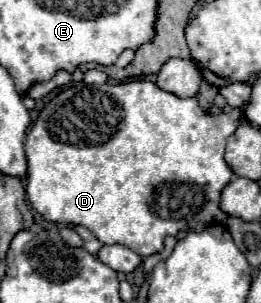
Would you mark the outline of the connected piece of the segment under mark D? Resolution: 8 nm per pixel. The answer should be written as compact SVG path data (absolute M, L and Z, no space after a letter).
M130 80L130 82L120 82L120 84L84 84L84 82L70 82L64 90L60 90L38 114L38 120L32 124L32 130L26 136L26 154L30 148L30 170L28 170L28 200L32 208L46 220L58 222L58 224L82 224L86 226L102 244L124 244L132 248L136 254L150 256L158 254L164 248L164 238L168 234L178 234L178 230L186 232L200 232L204 230L210 222L224 224L226 216L220 212L220 192L232 178L232 170L224 162L224 148L226 140L232 136L232 132L240 126L242 122L242 112L234 108L232 112L220 112L220 114L204 114L202 108L198 106L198 100L192 98L178 98L170 92L164 92L156 88L154 82L150 80Z

